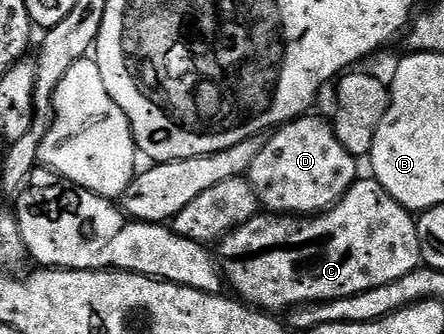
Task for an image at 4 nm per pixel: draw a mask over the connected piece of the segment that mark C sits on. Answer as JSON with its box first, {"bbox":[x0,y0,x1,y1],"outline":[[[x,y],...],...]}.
{"bbox":[216,176,423,312],"outline":[[[373,176],[359,177],[351,186],[350,191],[343,196],[335,206],[329,210],[324,210],[320,214],[313,216],[291,216],[288,214],[276,214],[273,212],[262,212],[257,216],[250,218],[243,226],[237,226],[229,234],[223,234],[217,243],[216,261],[218,269],[222,271],[222,276],[227,287],[235,290],[243,303],[257,308],[263,312],[278,312],[274,310],[289,311],[295,306],[303,304],[313,304],[315,302],[331,302],[337,298],[347,298],[356,296],[360,292],[368,292],[368,288],[376,288],[380,284],[392,284],[392,280],[400,280],[400,276],[408,276],[408,272],[419,269],[423,265],[422,253],[420,252],[420,236],[418,235],[418,223],[415,215],[406,210],[397,202],[388,196],[388,192],[379,184]]]}

